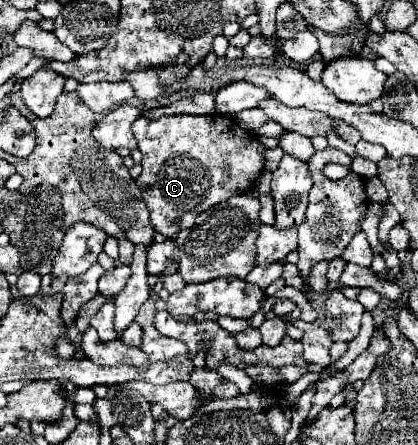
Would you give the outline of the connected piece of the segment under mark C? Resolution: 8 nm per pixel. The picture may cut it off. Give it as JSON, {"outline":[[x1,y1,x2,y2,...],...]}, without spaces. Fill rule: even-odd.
{"outline":[[181,114,159,120,139,116,133,134,143,154,143,172,135,182,151,212,153,228,169,238,189,228,207,208,251,190,265,166,265,146,257,136,239,128,235,118,221,114]]}

